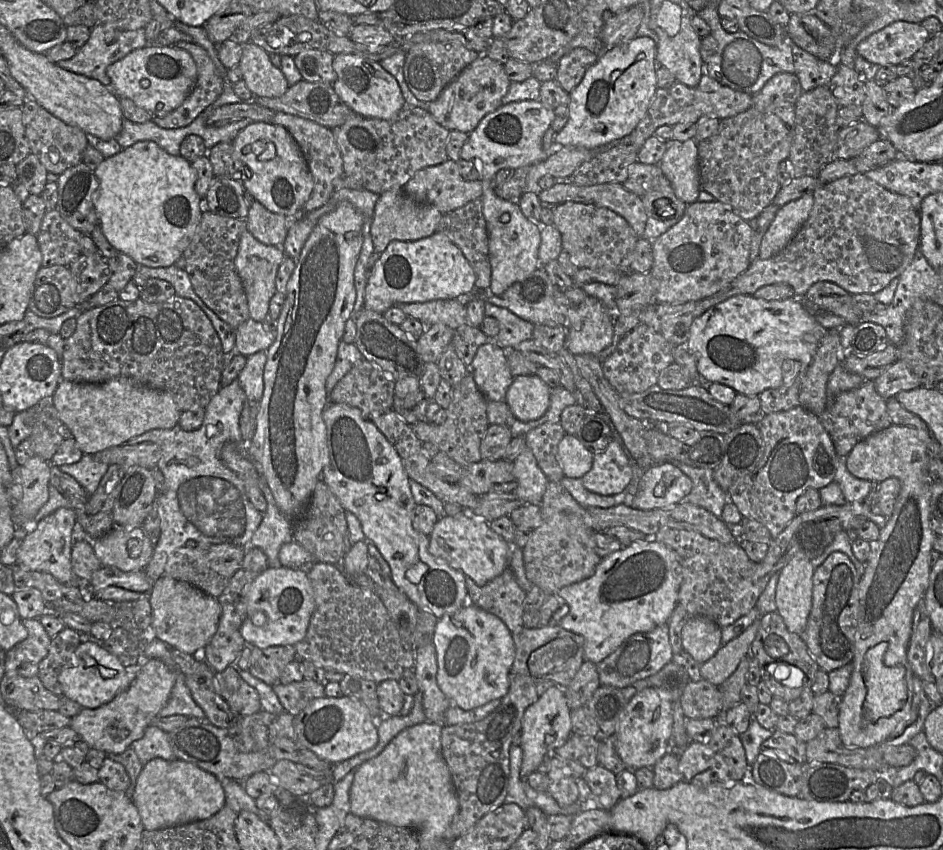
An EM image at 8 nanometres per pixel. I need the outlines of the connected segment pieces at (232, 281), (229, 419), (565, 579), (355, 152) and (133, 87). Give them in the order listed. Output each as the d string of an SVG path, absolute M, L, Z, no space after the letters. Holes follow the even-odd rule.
M204 210L191 243L182 254L186 260L185 271L195 293L234 331L250 318L245 290L235 266L240 238L246 229L246 219L230 218Z
M235 379L230 385L221 387L219 392L210 400L205 408L205 417L200 428L194 431L185 431L180 425L171 429L153 429L139 436L131 438L123 445L138 445L143 442L157 444L162 455L156 466L161 470L165 480L165 490L157 494L162 505L161 534L154 546L154 554L149 564L143 569L152 580L164 575L164 568L171 554L178 548L186 546L188 540L205 544L229 544L243 547L245 552L254 532L259 527L263 514L259 512L250 501L243 481L229 469L220 458L222 446L227 442L241 443L243 441L240 431L240 416L247 401L246 394L239 381ZM210 425L215 425L217 434L213 437L207 435Z
M549 481L540 503L541 525L533 530L528 543L522 548L528 579L538 586L546 595L557 595L558 591L568 585L581 582L590 577L601 557L594 551L594 530L584 523L585 509L563 487L561 482Z
M405 106L391 120L354 114L332 131L343 158L344 177L347 178L344 184L340 180L339 188L365 189L379 195L403 190L419 170L449 160L446 144L450 131L421 107Z
M149 44L110 65L107 75L119 97L132 100L154 117L161 117L179 107L189 95L196 82L197 68L191 55L184 50Z

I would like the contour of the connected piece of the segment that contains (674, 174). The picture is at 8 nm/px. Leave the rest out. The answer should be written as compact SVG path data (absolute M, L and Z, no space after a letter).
M695 139L670 141L659 166L678 199L686 205L698 201L701 190L698 147Z

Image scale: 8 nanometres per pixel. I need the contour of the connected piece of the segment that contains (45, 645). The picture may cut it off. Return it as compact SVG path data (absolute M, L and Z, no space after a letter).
M26 618L23 623L28 636L6 651L5 675L34 677L38 675L39 663L48 654L52 638L39 619Z

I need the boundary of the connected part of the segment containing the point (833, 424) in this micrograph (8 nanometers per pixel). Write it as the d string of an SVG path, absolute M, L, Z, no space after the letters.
M867 380L858 388L841 392L829 406L827 399L827 407L818 418L829 433L838 457L847 456L857 443L892 425L886 400L878 394L874 380Z

